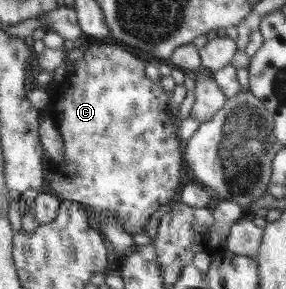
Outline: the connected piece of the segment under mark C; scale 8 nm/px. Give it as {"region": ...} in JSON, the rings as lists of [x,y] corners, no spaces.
{"region":[[[108,41],[102,43],[100,46],[91,46],[85,50],[85,55],[76,62],[72,63],[72,70],[67,70],[64,79],[57,83],[57,91],[49,96],[49,105],[51,111],[48,111],[52,122],[60,131],[64,144],[64,159],[57,164],[53,162],[53,166],[46,168],[45,179],[48,180],[48,186],[52,190],[52,195],[56,195],[59,199],[70,200],[82,203],[89,209],[89,213],[93,222],[101,222],[105,216],[111,216],[123,227],[123,229],[130,235],[138,233],[145,233],[146,226],[150,220],[150,216],[160,208],[163,204],[171,202],[178,197],[176,188],[180,186],[180,170],[182,170],[182,150],[184,149],[184,142],[179,138],[179,127],[175,125],[177,120],[178,109],[170,105],[171,96],[162,89],[160,81],[146,77],[146,62],[135,57],[132,53],[119,46],[115,41]]]}

